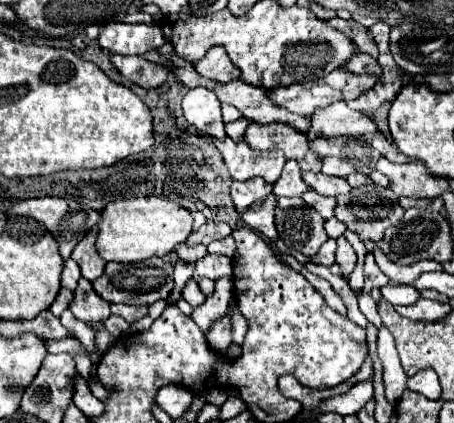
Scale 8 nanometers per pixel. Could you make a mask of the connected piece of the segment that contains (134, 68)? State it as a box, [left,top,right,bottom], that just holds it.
[111,55,167,89]

